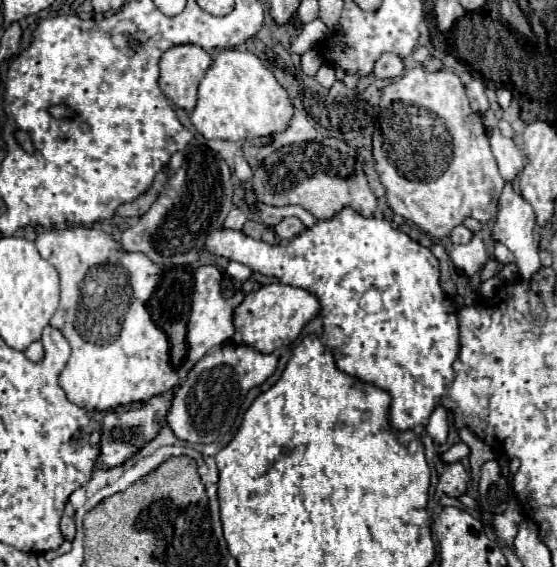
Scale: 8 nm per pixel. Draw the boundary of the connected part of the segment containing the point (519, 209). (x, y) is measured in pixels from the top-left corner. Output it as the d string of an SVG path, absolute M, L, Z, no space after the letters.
M507 183L503 187L503 193L499 197L499 213L497 213L497 221L491 229L491 237L499 243L503 243L513 255L515 255L515 263L519 267L519 273L523 279L529 279L539 267L541 267L541 261L539 261L539 243L533 235L535 231L535 213L533 213L533 207L519 195L515 193L513 185Z

